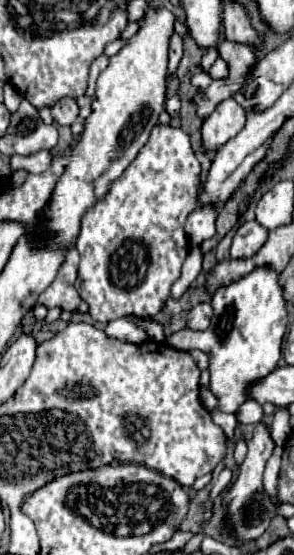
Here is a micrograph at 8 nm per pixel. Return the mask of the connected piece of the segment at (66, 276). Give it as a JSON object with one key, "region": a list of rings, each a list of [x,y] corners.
{"region":[[[72,247],[64,267],[58,271],[58,277],[54,279],[50,289],[46,289],[46,293],[42,293],[42,297],[38,297],[40,305],[46,305],[48,309],[62,307],[64,311],[78,309],[78,305],[80,305],[80,297],[78,297],[78,291],[76,291],[78,261],[80,261],[78,251],[76,251],[76,247]]]}

